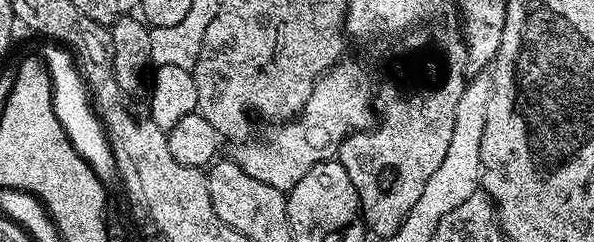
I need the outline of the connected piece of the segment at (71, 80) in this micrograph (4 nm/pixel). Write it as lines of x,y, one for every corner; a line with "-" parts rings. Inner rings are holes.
54,42
45,44
47,45
40,50
40,55
49,71
50,84
53,86
54,113
60,119
60,124
64,126
65,133
68,134
77,153
90,164
90,169
101,181
102,187
112,194
116,191
120,192
123,189
122,178
118,173
115,155
112,154
106,132
93,109
89,89
73,55
63,45

